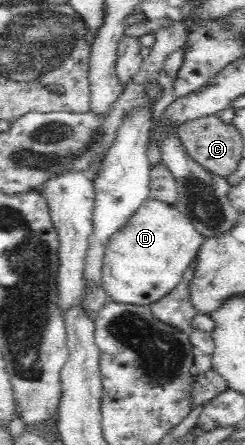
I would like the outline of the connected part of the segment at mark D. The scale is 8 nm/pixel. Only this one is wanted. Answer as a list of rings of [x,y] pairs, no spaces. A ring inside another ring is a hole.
[[[147,197],[146,201],[120,226],[108,240],[102,258],[102,286],[109,298],[122,303],[148,306],[171,292],[182,280],[187,268],[197,258],[199,248],[206,236],[195,229],[187,214],[177,208],[177,204],[165,202],[157,197]]]

